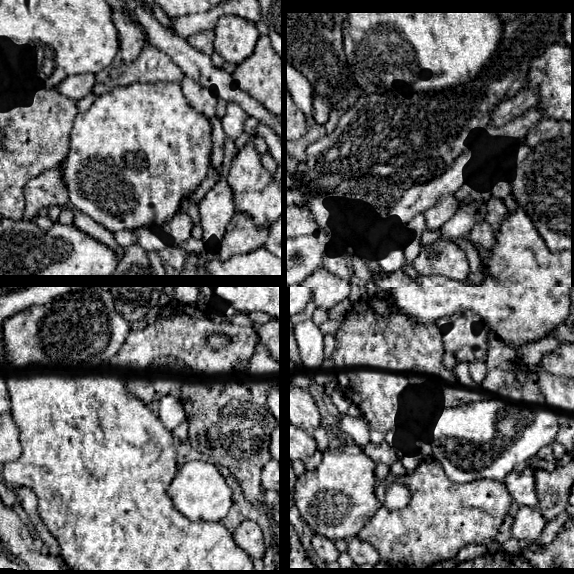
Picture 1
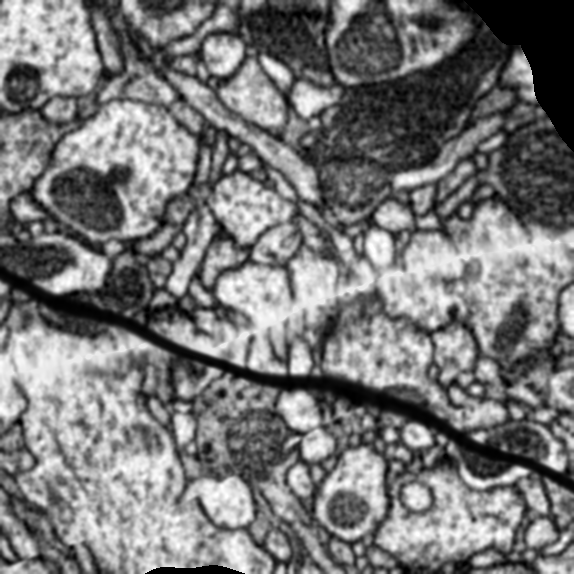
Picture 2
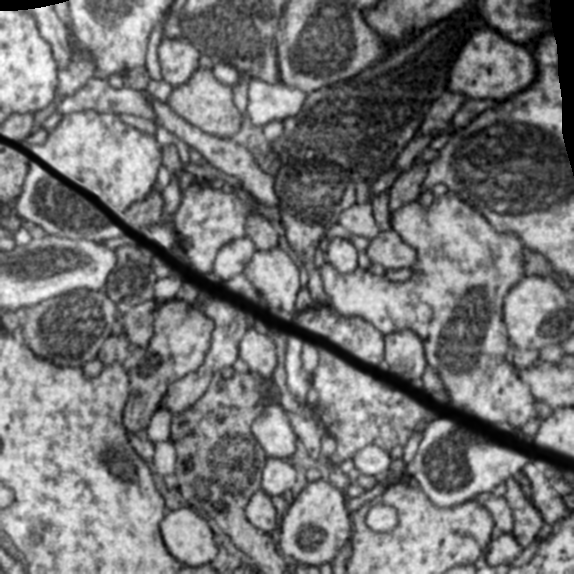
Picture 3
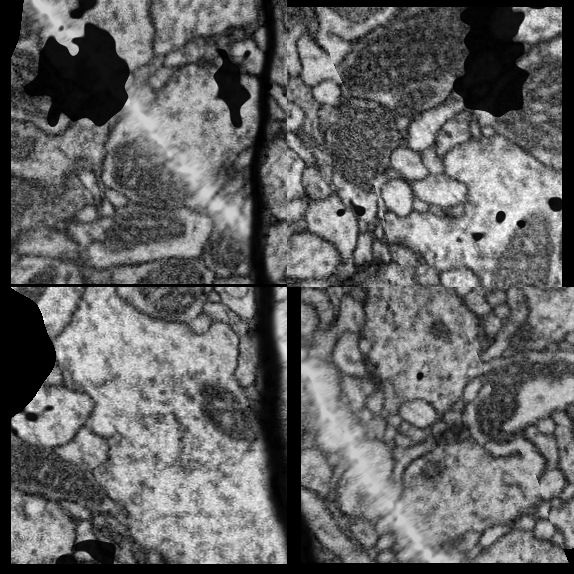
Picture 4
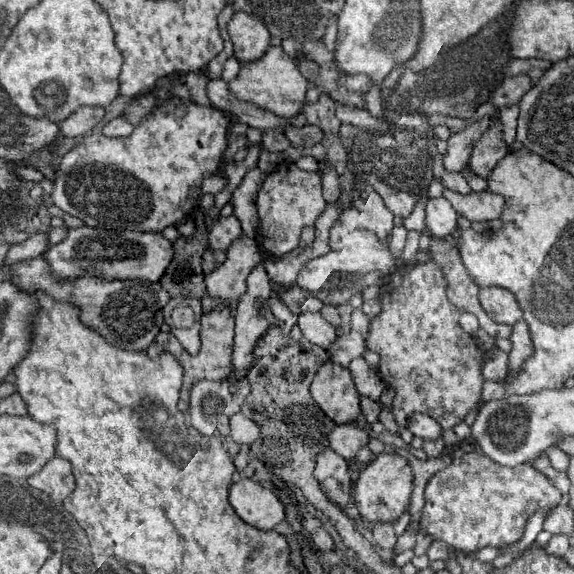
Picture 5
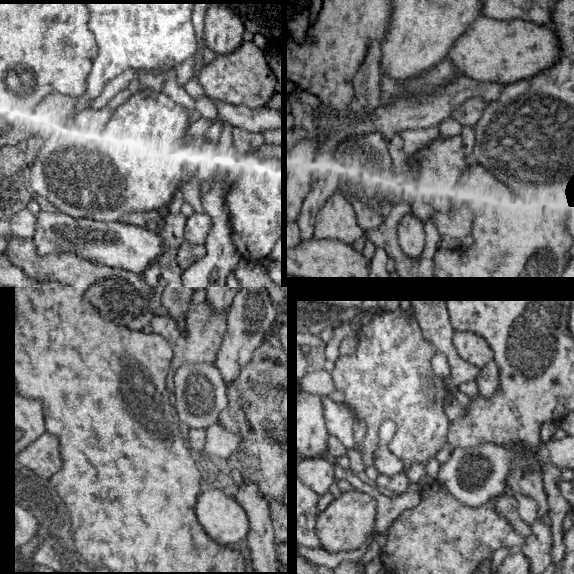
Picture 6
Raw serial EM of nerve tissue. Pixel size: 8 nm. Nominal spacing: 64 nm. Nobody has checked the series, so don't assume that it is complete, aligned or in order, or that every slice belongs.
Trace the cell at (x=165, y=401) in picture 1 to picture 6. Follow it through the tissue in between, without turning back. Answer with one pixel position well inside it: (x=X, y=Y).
(x=221, y=444)

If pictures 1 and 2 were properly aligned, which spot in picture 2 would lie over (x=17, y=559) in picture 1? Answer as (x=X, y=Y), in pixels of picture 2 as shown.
(x=44, y=561)

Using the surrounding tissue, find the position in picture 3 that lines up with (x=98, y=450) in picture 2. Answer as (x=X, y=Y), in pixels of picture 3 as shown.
(x=74, y=487)

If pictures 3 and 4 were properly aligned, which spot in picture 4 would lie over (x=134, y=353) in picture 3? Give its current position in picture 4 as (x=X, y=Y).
(x=237, y=316)

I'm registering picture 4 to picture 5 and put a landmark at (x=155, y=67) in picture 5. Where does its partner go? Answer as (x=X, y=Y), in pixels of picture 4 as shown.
(x=182, y=34)

